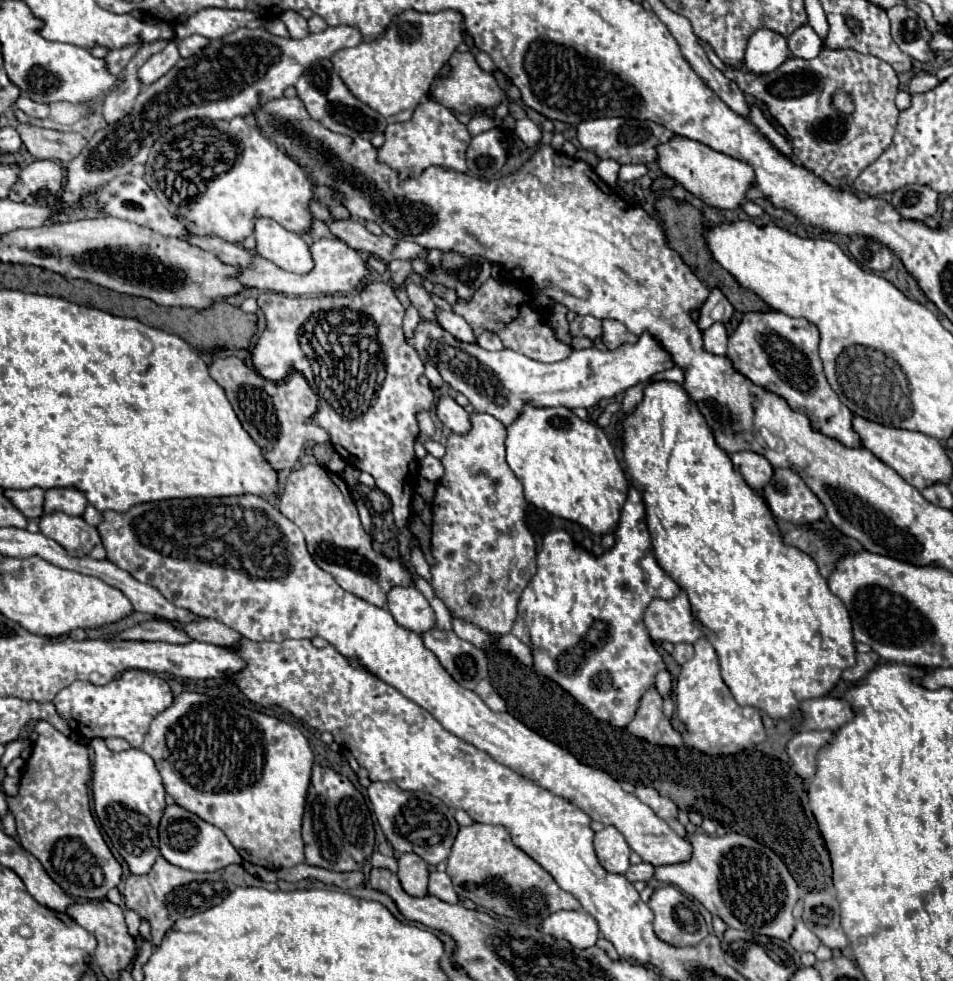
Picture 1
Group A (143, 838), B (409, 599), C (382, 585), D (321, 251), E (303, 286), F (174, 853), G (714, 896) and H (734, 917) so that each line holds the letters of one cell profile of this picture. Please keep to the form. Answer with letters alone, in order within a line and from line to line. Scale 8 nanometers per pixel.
A
B
C
D E
F
G H

